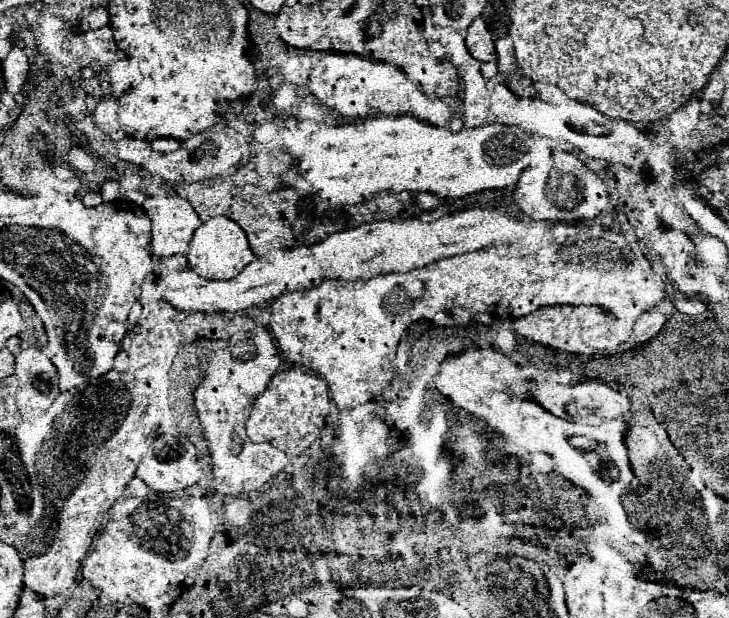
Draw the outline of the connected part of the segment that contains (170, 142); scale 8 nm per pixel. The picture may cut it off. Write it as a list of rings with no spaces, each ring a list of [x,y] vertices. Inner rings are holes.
[[[155,137],[155,139],[151,141],[153,151],[173,151],[173,149],[177,149],[179,145],[181,145],[181,141],[177,141],[177,139],[173,139],[173,137]]]

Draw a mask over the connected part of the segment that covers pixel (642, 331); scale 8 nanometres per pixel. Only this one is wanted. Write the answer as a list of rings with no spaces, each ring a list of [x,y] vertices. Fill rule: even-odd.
[[[655,309],[647,311],[647,313],[641,313],[639,319],[635,321],[635,333],[631,335],[629,343],[625,343],[625,349],[631,347],[631,345],[647,341],[651,335],[655,335],[661,329],[663,323],[665,323],[665,317],[661,313],[657,313]]]

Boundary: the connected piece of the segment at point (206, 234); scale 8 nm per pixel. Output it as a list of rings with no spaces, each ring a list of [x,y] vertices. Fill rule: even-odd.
[[[215,215],[207,223],[203,223],[195,231],[189,251],[187,251],[189,269],[195,271],[203,279],[233,279],[253,259],[255,259],[255,253],[251,251],[243,229],[223,215]]]

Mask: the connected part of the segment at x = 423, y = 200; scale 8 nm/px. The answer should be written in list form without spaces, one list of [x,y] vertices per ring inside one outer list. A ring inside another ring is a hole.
[[[427,191],[420,192],[415,197],[415,203],[421,210],[427,211],[436,209],[441,204],[441,199],[436,195],[431,195]]]

